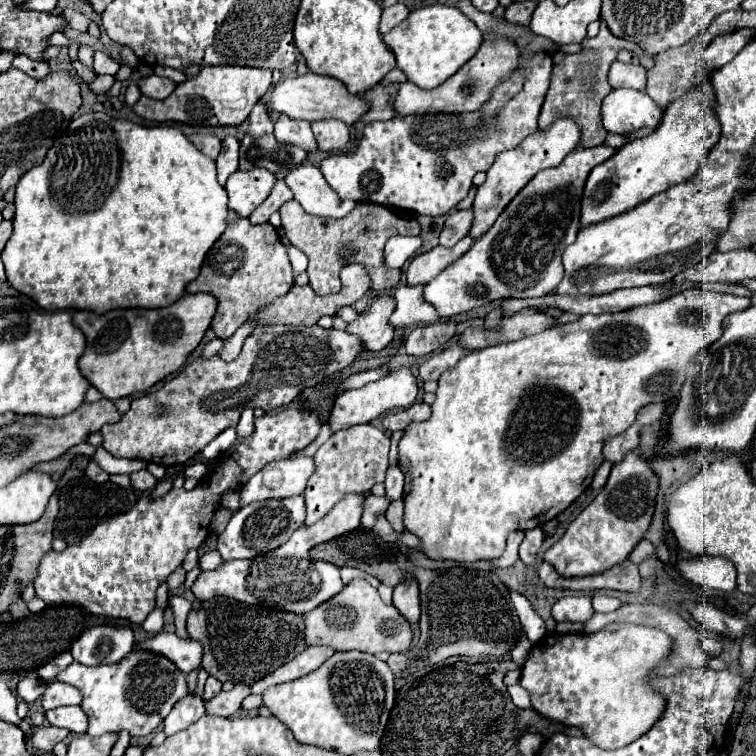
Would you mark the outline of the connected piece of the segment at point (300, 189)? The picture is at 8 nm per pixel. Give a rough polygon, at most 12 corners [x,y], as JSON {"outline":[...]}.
{"outline":[[314,165],[284,181],[306,213],[344,217],[356,203],[342,199]]}

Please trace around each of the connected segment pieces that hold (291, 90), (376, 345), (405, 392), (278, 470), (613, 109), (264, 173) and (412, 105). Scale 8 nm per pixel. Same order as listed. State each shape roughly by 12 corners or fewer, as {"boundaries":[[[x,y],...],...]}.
{"boundaries":[[[328,75],[284,77],[266,99],[292,119],[358,121],[368,105]],[[380,293],[348,323],[364,349],[382,351],[394,335],[388,325],[392,295]],[[408,367],[388,369],[360,389],[342,391],[332,431],[410,407],[418,383]],[[312,457],[272,461],[240,487],[240,505],[302,495]],[[614,89],[602,105],[610,133],[656,129],[664,109],[638,89]],[[268,169],[236,171],[226,181],[228,209],[238,217],[268,197]],[[484,41],[448,81],[400,83],[396,115],[476,111],[510,75],[512,41]]]}

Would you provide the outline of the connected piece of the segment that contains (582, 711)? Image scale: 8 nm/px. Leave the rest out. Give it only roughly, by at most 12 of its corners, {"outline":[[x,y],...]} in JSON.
{"outline":[[544,635],[520,685],[602,749],[644,735],[668,635]]}

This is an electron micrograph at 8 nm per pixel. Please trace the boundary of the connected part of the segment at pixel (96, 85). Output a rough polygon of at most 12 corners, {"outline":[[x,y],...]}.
{"outline":[[96,75],[90,85],[92,93],[106,95],[114,77],[110,75]]}

